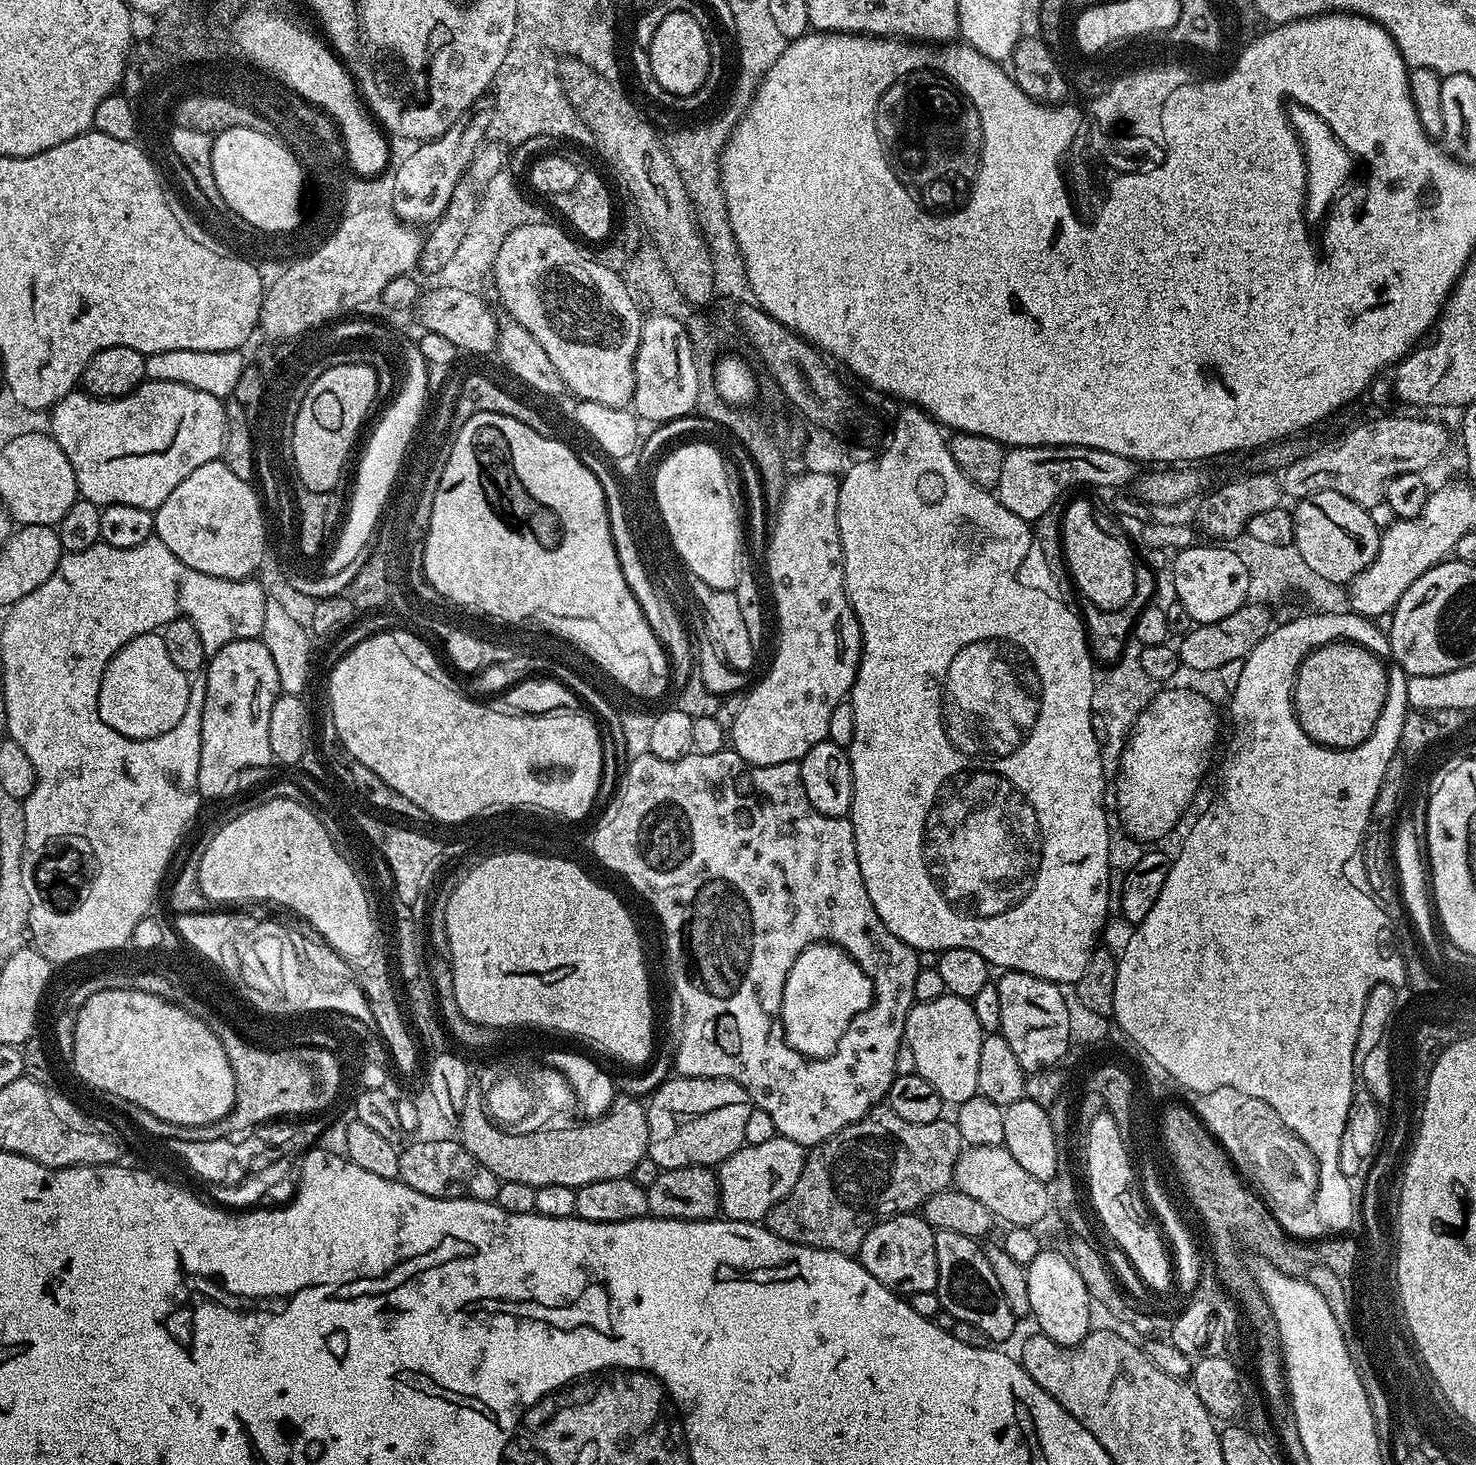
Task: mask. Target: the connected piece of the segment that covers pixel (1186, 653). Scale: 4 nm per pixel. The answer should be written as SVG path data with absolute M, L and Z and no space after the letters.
M1245 602L1241 608L1234 610L1234 614L1226 614L1226 618L1218 622L1193 627L1193 632L1189 631L1183 637L1185 640L1178 644L1181 665L1190 670L1206 671L1209 674L1219 673L1224 670L1220 668L1226 667L1227 664L1239 665L1244 657L1251 654L1254 646L1258 646L1258 642L1262 642L1262 638L1266 638L1272 631L1274 621L1268 611L1270 608L1267 604Z

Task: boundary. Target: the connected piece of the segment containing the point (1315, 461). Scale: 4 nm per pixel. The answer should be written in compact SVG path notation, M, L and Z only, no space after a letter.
M1384 416L1373 424L1360 424L1341 444L1332 444L1329 448L1320 448L1309 456L1297 455L1294 463L1289 464L1282 472L1282 492L1285 497L1299 498L1333 492L1342 494L1342 498L1350 498L1358 506L1366 509L1379 508L1385 503L1385 488L1388 481L1407 472L1423 473L1424 468L1436 464L1444 456L1448 448L1448 432L1440 424L1432 420L1415 420L1412 416Z

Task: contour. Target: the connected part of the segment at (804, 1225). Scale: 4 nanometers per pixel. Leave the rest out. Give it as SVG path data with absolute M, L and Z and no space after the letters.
M877 1106L857 1122L857 1124L846 1126L838 1134L834 1134L828 1140L823 1140L820 1144L815 1145L805 1155L802 1174L798 1178L798 1182L794 1182L790 1194L786 1194L770 1209L766 1217L766 1227L769 1232L773 1232L775 1236L782 1238L786 1242L794 1242L802 1246L810 1246L811 1248L825 1248L828 1252L840 1252L844 1256L852 1256L853 1254L859 1253L866 1234L875 1224L897 1214L915 1213L923 1205L925 1200L928 1200L934 1194L945 1191L953 1183L956 1175L956 1163L958 1162L961 1151L962 1141L955 1123L951 1119L941 1118L934 1122L906 1122L906 1118L898 1118L898 1114L894 1114L891 1108Z

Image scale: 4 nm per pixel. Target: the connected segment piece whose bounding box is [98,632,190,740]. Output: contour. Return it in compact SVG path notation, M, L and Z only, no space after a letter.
M161 633L139 635L124 644L107 664L102 678L104 690L99 690L99 717L102 722L112 730L116 730L116 724L120 724L122 735L124 728L132 728L132 724L136 724L136 740L149 740L158 736L156 732L152 732L152 724L156 724L156 720L164 720L164 716L160 716L164 708L156 704L156 700L160 700L160 692L172 692L172 684L187 684L190 680L187 671L180 667L176 669L176 676L164 676L164 668L160 668L160 656L156 656L156 648L164 652L164 660L169 659Z

